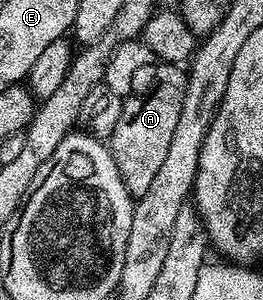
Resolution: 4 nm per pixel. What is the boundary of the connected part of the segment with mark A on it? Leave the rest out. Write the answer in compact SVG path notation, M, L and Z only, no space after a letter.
M174 63L155 64L152 71L152 88L145 95L132 95L124 99L122 105L122 117L118 117L118 125L114 125L114 133L110 140L110 150L114 165L118 167L118 173L126 189L134 197L146 193L150 189L150 181L154 181L166 152L170 149L170 140L174 138L174 129L178 126L178 116L182 113L182 101L186 97L186 85L188 76L183 66Z

